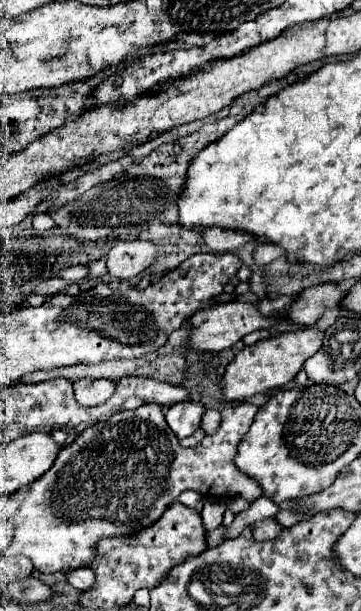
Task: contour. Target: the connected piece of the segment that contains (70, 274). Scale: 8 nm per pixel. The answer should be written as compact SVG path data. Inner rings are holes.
M73 265L73 267L67 267L67 269L59 271L59 277L61 279L69 279L69 281L79 281L85 275L87 275L87 267L85 265Z

